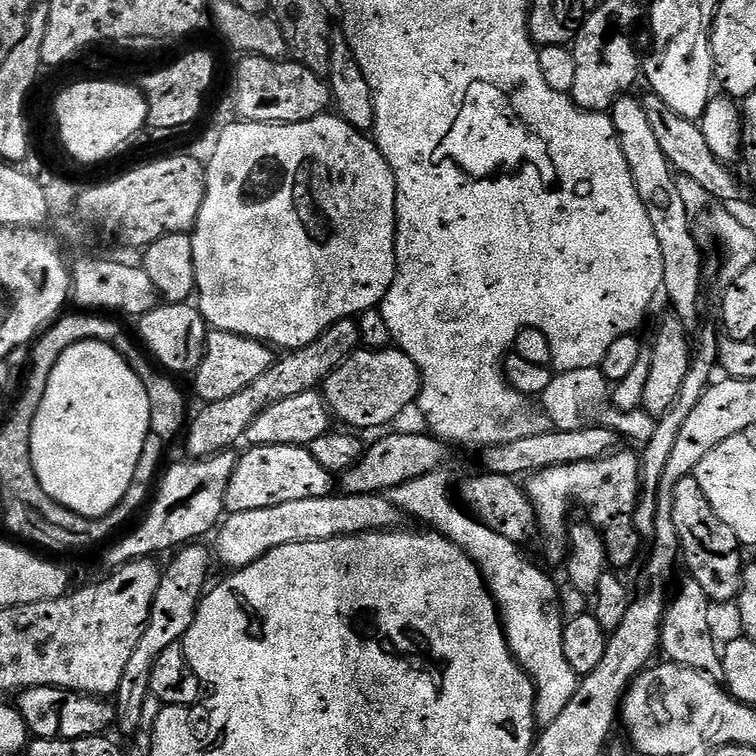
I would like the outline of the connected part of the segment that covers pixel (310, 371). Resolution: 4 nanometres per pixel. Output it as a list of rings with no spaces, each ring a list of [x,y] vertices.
[[[355,319],[334,322],[314,342],[289,351],[281,358],[273,359],[271,366],[257,378],[246,390],[201,407],[201,411],[191,419],[184,439],[186,438],[187,455],[191,459],[204,459],[214,453],[227,451],[239,439],[246,435],[250,422],[262,414],[274,402],[282,402],[282,398],[295,398],[297,394],[317,391],[330,373],[338,370],[346,358],[350,358],[361,347],[360,325]]]

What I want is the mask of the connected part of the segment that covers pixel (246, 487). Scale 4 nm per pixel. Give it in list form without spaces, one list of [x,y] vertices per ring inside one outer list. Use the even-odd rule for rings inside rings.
[[[257,444],[247,450],[249,452],[245,456],[241,455],[237,459],[234,474],[226,486],[224,507],[229,513],[266,510],[266,506],[282,506],[282,502],[298,502],[301,498],[326,498],[333,495],[333,473],[319,464],[307,446]]]

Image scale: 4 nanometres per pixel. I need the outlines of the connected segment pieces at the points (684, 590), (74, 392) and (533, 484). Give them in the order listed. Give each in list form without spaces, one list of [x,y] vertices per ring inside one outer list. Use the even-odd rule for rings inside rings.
[[[684,578],[680,589],[678,588],[679,584],[664,615],[660,631],[662,652],[668,655],[665,657],[673,664],[693,668],[713,678],[723,677],[724,671],[720,661],[722,652],[718,644],[716,648],[716,636],[712,633],[712,611],[714,608],[708,599],[706,590],[702,590],[702,586],[698,586],[698,582],[694,582],[690,578]]]
[[[83,340],[70,346],[70,350],[60,355],[54,370],[50,370],[50,382],[46,382],[46,394],[42,398],[42,406],[38,406],[38,410],[32,415],[32,429],[30,430],[32,469],[42,490],[46,490],[46,494],[54,498],[54,502],[58,502],[64,508],[69,508],[74,514],[85,516],[88,520],[98,520],[101,516],[110,514],[110,510],[114,510],[114,506],[122,502],[126,490],[130,490],[130,482],[134,482],[136,474],[141,471],[140,459],[144,456],[144,443],[149,443],[149,440],[150,398],[146,394],[146,386],[140,381],[135,370],[125,362],[122,354],[118,354],[118,350],[97,340]]]
[[[613,450],[590,462],[554,466],[541,472],[533,472],[527,477],[526,491],[536,511],[538,532],[542,540],[544,536],[544,548],[550,559],[563,561],[569,551],[568,507],[572,500],[577,500],[588,511],[587,523],[599,529],[600,535],[604,537],[611,567],[621,570],[620,568],[635,562],[636,551],[642,547],[642,541],[636,535],[636,528],[632,524],[632,515],[641,494],[640,458],[635,451],[620,451]]]

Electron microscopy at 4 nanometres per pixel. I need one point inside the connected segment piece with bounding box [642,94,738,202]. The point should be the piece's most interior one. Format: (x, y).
(683, 141)

